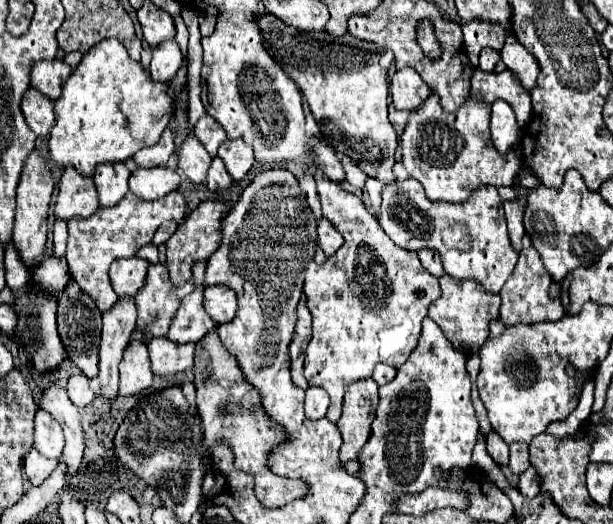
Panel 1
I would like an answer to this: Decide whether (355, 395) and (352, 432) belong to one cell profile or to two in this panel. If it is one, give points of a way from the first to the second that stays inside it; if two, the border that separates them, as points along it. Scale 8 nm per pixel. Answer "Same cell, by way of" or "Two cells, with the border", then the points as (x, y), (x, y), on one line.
Same cell, by way of (355, 411)

